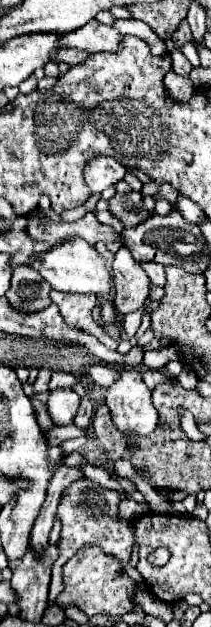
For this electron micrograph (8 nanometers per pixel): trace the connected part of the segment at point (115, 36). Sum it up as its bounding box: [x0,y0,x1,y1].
[58,19,122,53]

